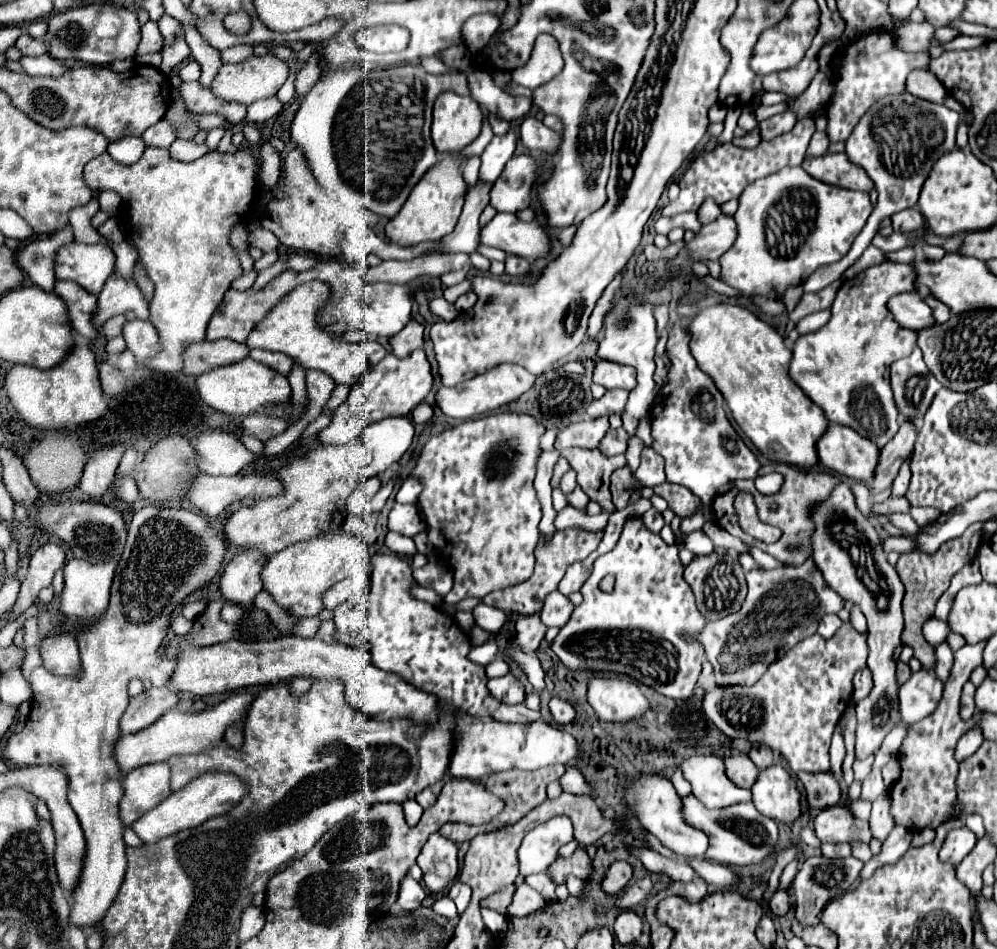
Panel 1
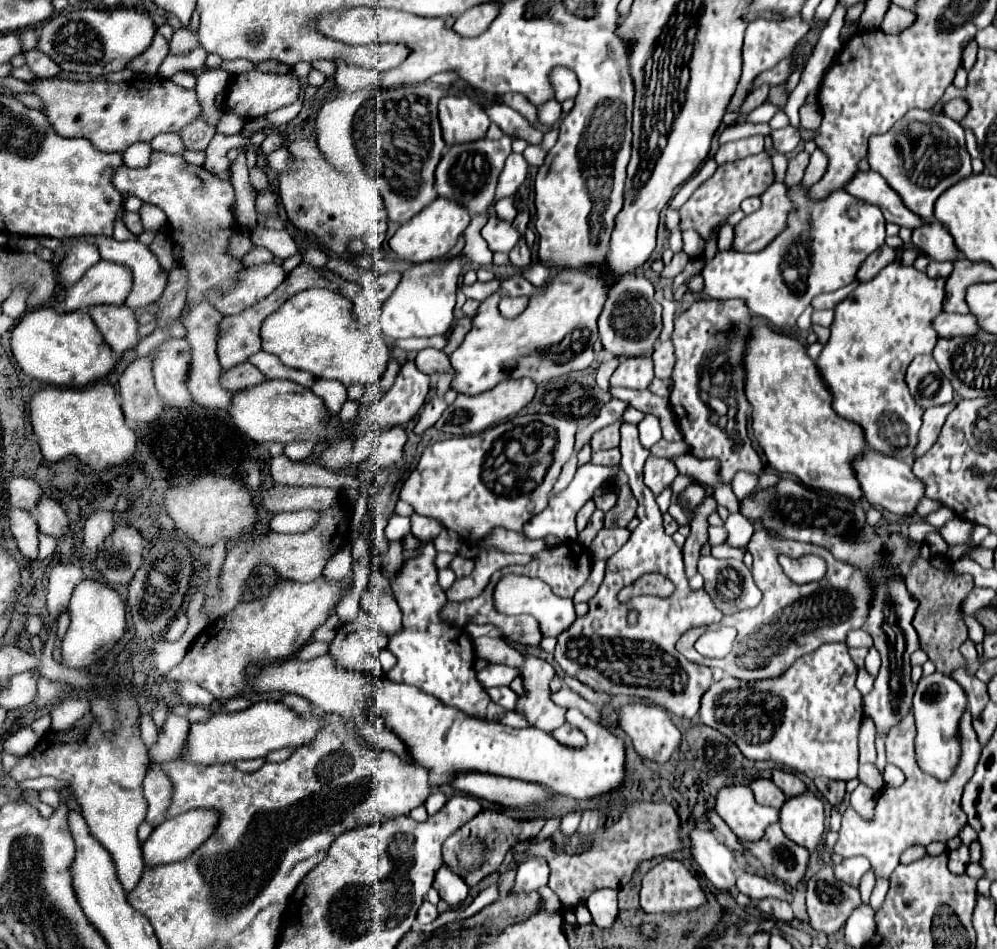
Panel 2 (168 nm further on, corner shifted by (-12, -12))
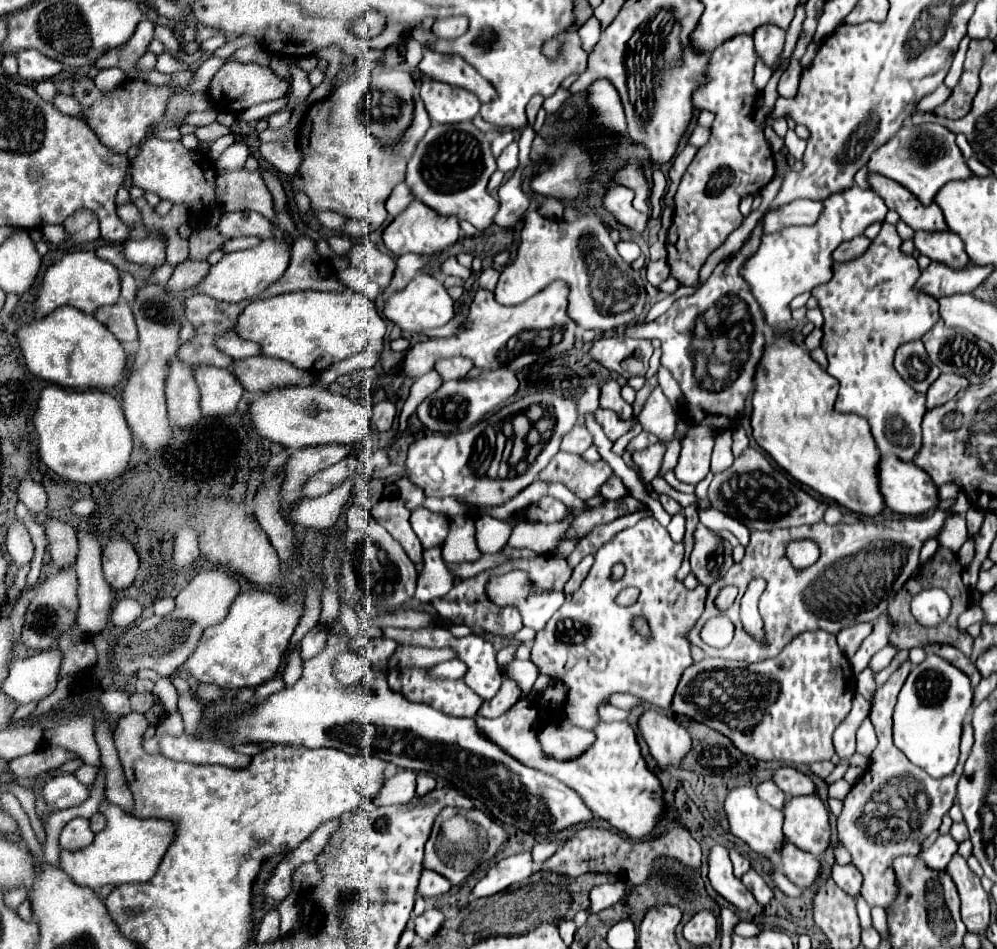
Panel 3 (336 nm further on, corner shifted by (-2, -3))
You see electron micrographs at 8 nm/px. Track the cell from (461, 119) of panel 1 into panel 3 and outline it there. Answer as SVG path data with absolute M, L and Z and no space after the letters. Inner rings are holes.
M427 80L421 86L421 100L429 118L437 124L471 122L481 110L481 102L477 100L477 96L473 96L465 88L433 80Z

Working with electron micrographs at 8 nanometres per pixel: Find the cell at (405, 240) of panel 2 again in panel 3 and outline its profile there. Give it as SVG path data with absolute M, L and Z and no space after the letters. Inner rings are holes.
M413 200L407 210L403 210L385 230L383 230L383 242L387 250L391 250L395 256L407 254L407 252L417 252L417 254L437 254L445 250L447 246L455 244L459 238L459 220L453 216L441 216L423 202Z

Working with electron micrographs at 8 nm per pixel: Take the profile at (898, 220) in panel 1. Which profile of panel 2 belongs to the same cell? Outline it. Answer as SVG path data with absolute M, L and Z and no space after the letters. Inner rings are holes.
M931 221L919 229L913 231L913 243L919 247L925 255L929 255L935 261L955 261L959 259L959 251L955 247L953 237L939 221Z

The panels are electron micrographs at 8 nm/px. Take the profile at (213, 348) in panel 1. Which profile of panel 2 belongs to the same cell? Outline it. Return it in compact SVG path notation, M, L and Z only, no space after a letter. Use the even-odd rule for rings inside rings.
M245 361L245 363L233 367L231 371L223 371L221 381L227 391L237 393L237 391L245 391L245 389L251 389L251 387L263 383L265 375L255 365Z

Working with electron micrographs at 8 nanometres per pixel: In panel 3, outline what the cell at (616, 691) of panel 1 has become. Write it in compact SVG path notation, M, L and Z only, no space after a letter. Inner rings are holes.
M645 710L637 726L639 726L641 738L649 746L651 756L659 764L681 760L691 750L689 732L681 724L677 724L673 718L657 710Z

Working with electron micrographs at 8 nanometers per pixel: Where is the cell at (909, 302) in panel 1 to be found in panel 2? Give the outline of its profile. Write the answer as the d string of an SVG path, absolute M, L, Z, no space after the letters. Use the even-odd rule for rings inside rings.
M941 313L935 319L935 331L939 333L939 337L957 337L957 335L975 335L981 331L977 317L967 313L967 315L959 315L959 313Z

